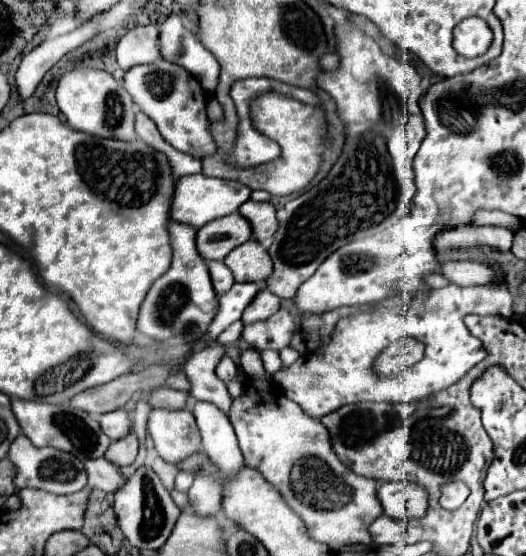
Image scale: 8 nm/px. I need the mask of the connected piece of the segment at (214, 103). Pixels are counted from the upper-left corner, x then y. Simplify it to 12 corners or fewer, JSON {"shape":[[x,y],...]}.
{"shape":[[215,97],[207,103],[207,116],[211,122],[223,117],[223,110]]}

